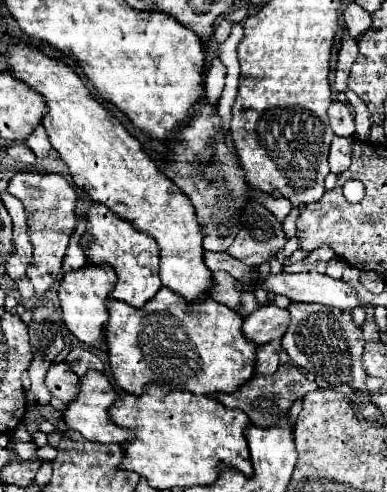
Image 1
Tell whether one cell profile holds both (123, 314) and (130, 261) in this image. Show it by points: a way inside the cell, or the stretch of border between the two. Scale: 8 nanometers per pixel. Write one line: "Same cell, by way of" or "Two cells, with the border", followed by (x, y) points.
Two cells, with the border (109, 299), (127, 303), (132, 307), (142, 310), (142, 307), (145, 307), (146, 303), (149, 303), (150, 299), (153, 298)

